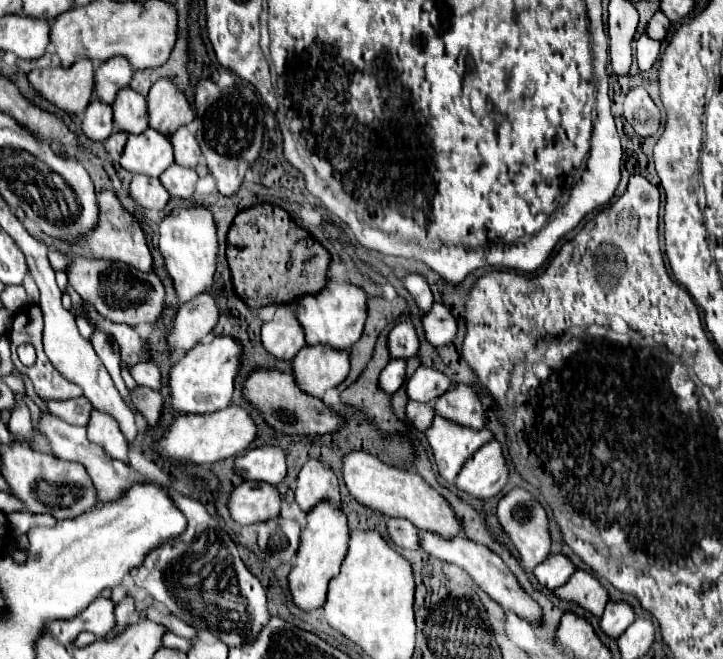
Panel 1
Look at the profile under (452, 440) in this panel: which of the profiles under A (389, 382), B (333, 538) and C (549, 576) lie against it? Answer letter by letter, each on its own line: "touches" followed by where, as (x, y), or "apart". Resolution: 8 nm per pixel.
A: apart
B: apart
C: apart

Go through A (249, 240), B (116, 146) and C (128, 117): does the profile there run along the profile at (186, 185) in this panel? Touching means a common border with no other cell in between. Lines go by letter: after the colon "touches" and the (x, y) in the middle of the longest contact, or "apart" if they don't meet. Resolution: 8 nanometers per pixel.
A: apart
B: apart
C: apart

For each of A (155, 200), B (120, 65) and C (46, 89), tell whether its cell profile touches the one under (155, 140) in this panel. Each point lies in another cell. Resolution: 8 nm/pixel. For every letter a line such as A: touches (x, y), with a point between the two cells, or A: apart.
A: touches (146, 175)
B: apart
C: apart

